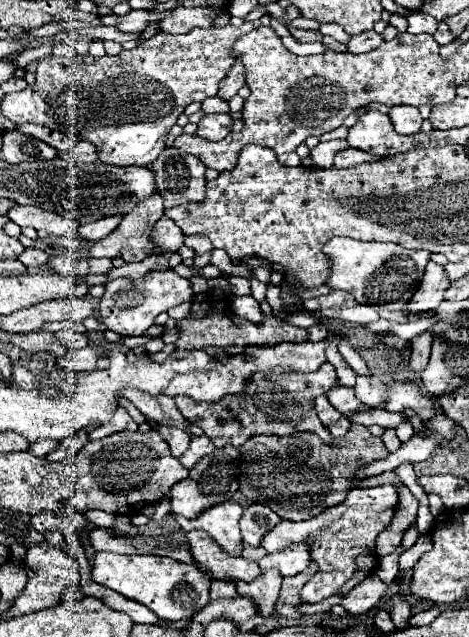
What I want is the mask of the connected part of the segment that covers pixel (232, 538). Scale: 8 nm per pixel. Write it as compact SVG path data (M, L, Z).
M221 502L219 506L211 506L211 510L205 510L199 518L187 520L187 518L177 518L177 524L185 530L205 530L215 538L215 542L231 556L241 556L243 552L243 540L241 540L241 530L239 530L239 518L243 514L243 508L233 502Z

